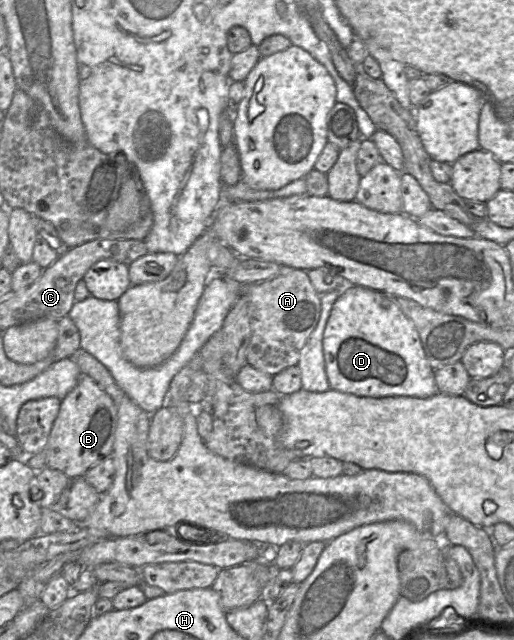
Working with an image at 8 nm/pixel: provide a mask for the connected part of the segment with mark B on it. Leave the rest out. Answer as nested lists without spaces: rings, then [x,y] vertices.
[[[81,373],[76,386],[60,401],[45,447],[46,467],[59,470],[70,479],[83,477],[90,467],[112,456],[116,426],[117,410],[111,397],[90,376]]]

